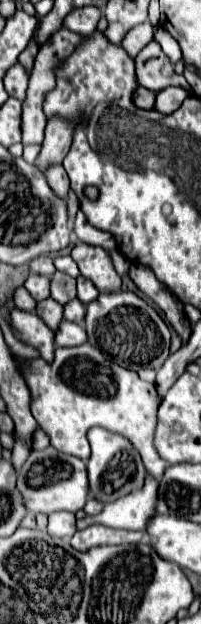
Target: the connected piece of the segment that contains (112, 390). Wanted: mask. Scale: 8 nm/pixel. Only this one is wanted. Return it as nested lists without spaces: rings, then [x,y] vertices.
[[[89,343],[79,347],[57,347],[53,363],[47,363],[45,359],[29,359],[23,375],[31,389],[31,413],[57,451],[87,461],[87,431],[91,427],[103,427],[123,435],[139,451],[147,473],[153,479],[161,479],[165,461],[161,461],[153,449],[153,429],[161,395],[153,383],[143,381],[135,371],[105,359],[103,353]]]

